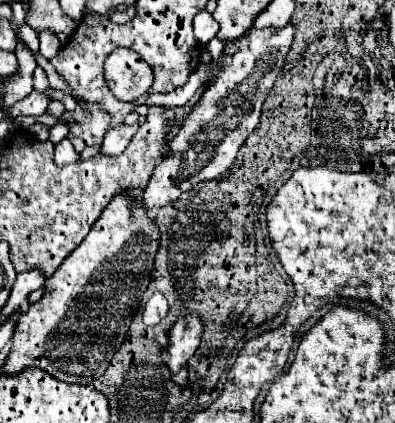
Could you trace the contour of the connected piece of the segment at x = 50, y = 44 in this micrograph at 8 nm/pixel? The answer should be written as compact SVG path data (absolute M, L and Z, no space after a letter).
M41 32L39 34L39 40L41 40L41 54L45 56L45 58L53 58L55 54L57 54L57 50L59 50L59 40L57 40L57 36L53 34L53 32Z

